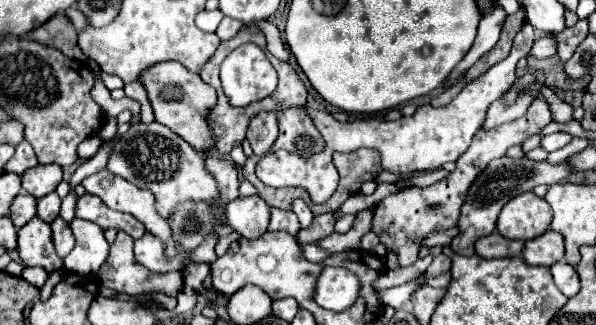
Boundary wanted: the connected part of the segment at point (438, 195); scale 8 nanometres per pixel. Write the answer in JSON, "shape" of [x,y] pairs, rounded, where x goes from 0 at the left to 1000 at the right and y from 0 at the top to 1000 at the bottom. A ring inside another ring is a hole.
{"shape":[[[896,308],[886,332],[886,345],[859,375],[839,382],[832,394],[815,400],[812,388],[802,394],[802,406],[792,425],[792,443],[785,455],[785,468],[779,468],[768,498],[765,498],[765,523],[755,529],[748,548],[742,548],[738,560],[728,560],[718,578],[678,578],[664,597],[654,597],[641,615],[641,640],[638,628],[628,646],[628,677],[624,677],[624,714],[641,726],[641,745],[648,751],[651,769],[668,775],[671,794],[671,818],[688,818],[698,806],[701,794],[701,769],[705,769],[705,738],[725,714],[725,708],[752,708],[765,695],[765,677],[772,665],[772,640],[782,615],[782,591],[789,578],[789,566],[795,560],[795,542],[802,542],[802,529],[809,517],[815,517],[815,505],[836,480],[846,480],[849,462],[862,443],[876,443],[886,418],[903,412],[913,388],[919,382],[919,320],[916,308]],[[641,708],[641,720],[638,720]],[[661,714],[664,714],[664,738],[661,738]]]}

